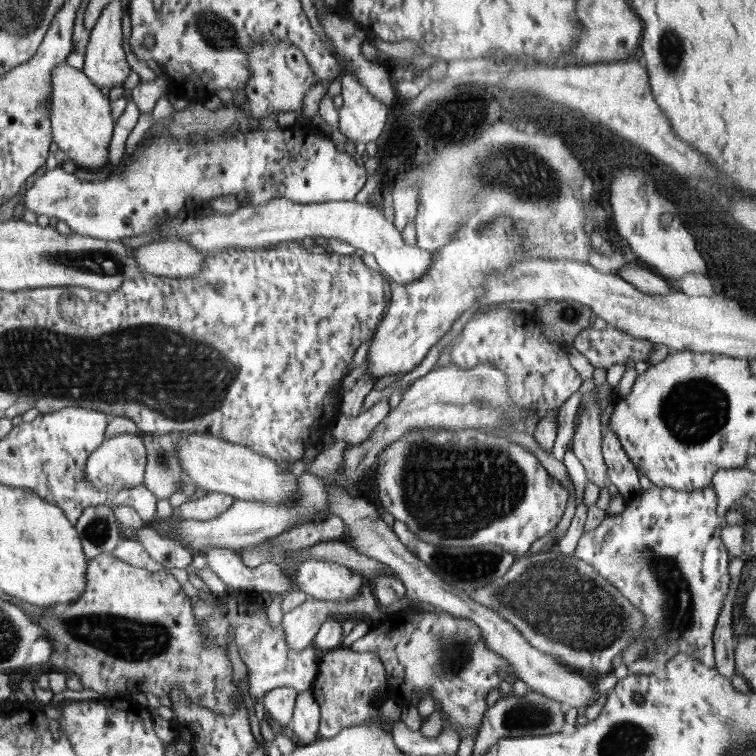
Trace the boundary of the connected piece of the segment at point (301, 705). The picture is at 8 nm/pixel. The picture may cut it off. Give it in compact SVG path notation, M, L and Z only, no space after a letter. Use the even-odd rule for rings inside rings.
M311 688L297 693L291 722L295 734L294 741L305 745L319 738L320 719L320 707L313 697Z

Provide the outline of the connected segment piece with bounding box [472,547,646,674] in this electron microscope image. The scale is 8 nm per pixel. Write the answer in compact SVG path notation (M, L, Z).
M552 547L535 556L516 558L502 579L476 588L472 592L472 599L511 622L538 650L554 656L566 667L581 669L584 672L592 670L611 673L614 658L643 632L646 624L642 612L625 598L618 587L608 579L602 578L589 563L579 560L574 555L560 554Z

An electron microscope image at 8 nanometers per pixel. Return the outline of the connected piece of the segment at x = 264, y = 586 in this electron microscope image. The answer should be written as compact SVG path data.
M209 549L204 554L208 567L230 590L255 597L265 593L285 596L292 590L289 578L276 564L248 567L238 553L229 549Z

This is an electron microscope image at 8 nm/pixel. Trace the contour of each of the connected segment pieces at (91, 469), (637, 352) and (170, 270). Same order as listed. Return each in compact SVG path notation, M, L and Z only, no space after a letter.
M132 433L116 435L105 441L87 458L85 478L102 492L118 492L132 488L144 481L148 454L142 437Z
M607 323L606 329L601 331L591 326L582 329L575 337L571 346L580 351L596 367L606 371L614 364L634 364L638 360L648 361L653 352L653 343L646 339L634 338L633 335Z
M167 239L133 250L142 274L167 277L192 277L203 267L205 258L197 248L182 240Z

